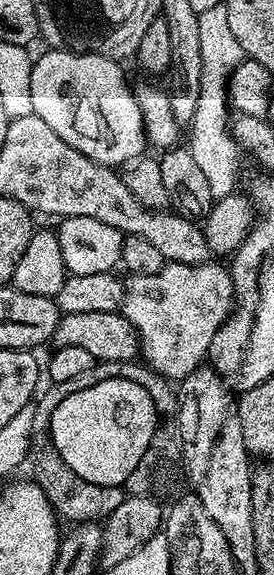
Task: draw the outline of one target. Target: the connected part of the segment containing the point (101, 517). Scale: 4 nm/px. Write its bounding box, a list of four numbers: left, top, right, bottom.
[27,361,177,525]

